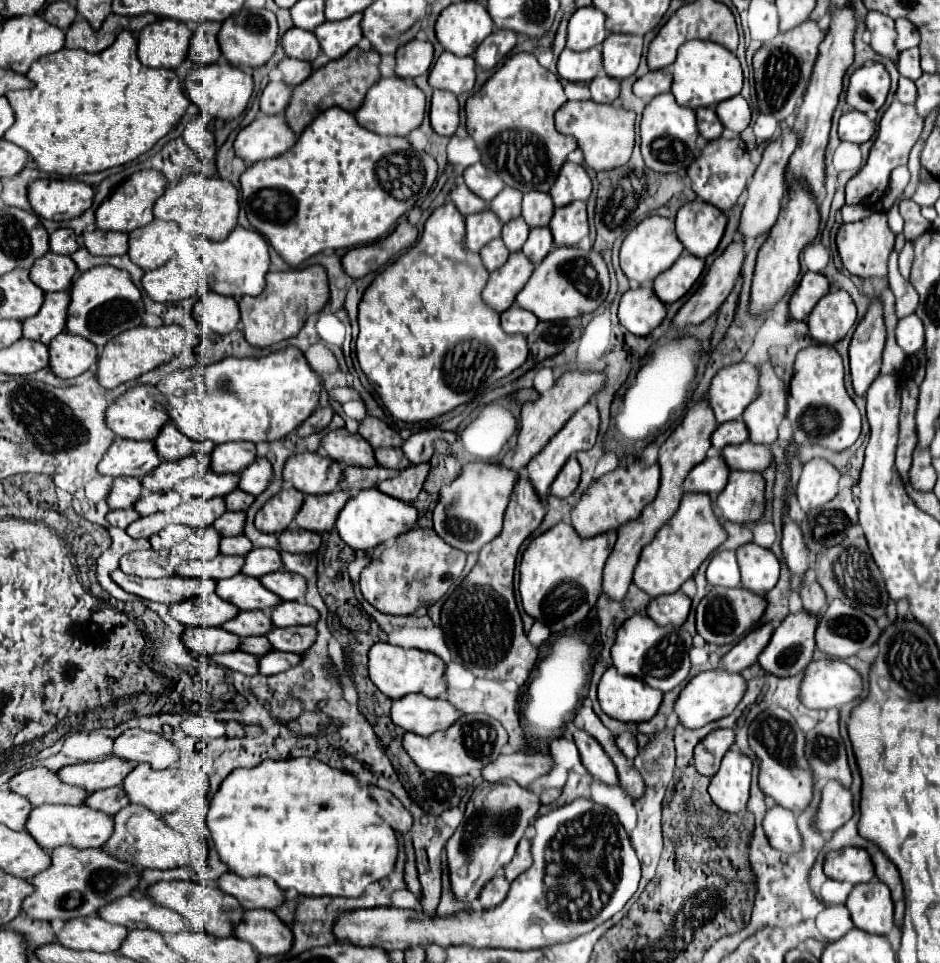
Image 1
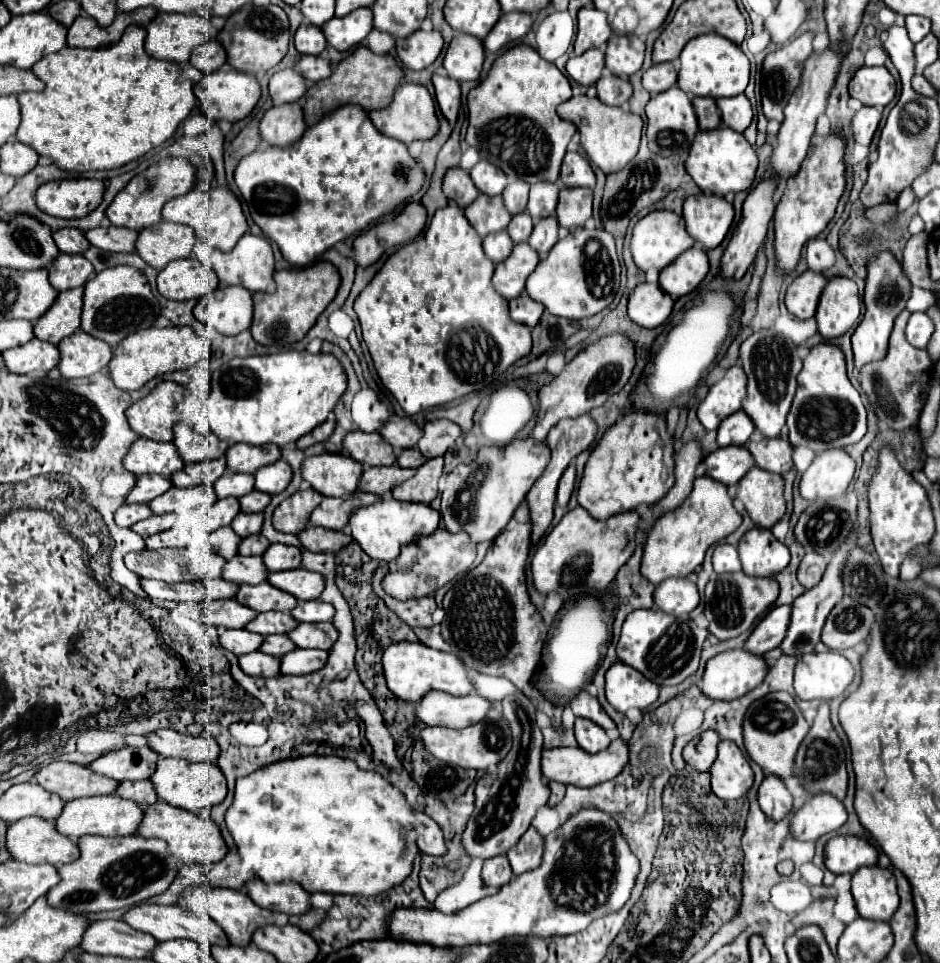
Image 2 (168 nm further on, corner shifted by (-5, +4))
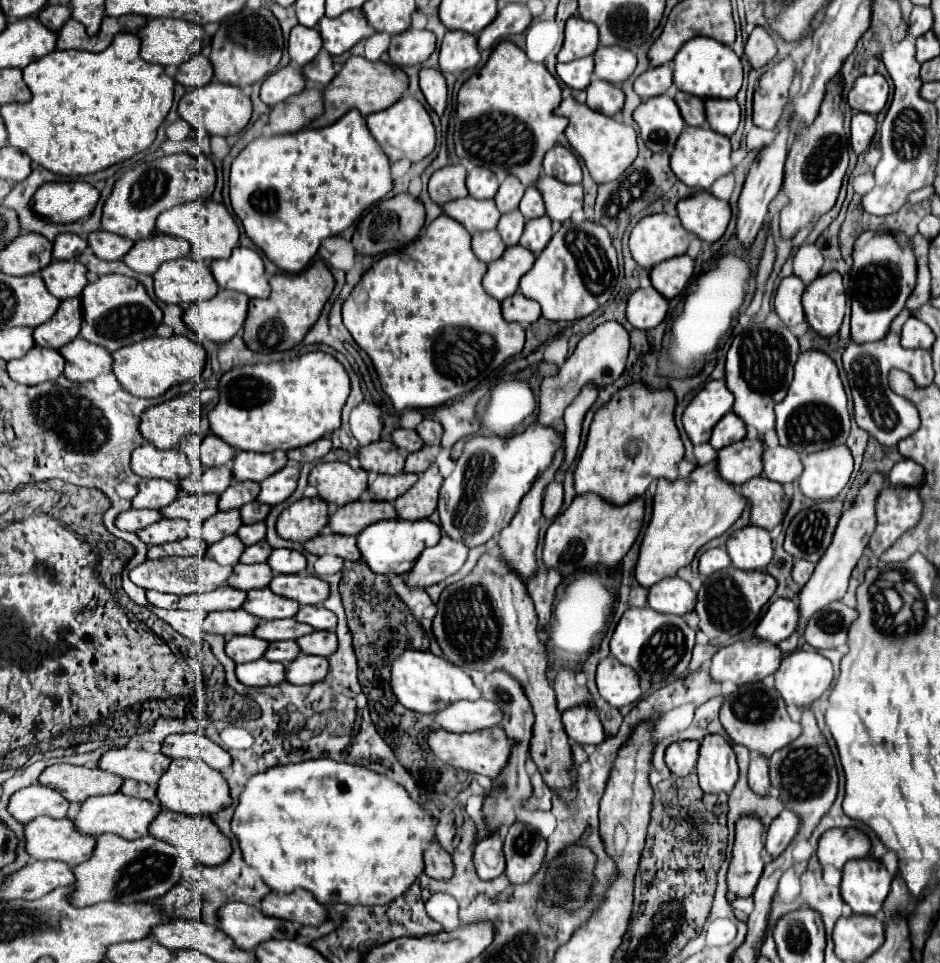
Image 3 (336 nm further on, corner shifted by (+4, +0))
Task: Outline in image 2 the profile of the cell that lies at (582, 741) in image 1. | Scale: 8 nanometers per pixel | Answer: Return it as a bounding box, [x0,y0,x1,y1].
[575,718,611,754]

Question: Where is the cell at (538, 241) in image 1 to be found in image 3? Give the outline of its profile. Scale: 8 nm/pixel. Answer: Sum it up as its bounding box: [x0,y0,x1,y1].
[520,216,552,256]

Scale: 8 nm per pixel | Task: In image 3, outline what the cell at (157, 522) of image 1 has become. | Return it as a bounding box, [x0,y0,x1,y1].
[138,520,188,546]

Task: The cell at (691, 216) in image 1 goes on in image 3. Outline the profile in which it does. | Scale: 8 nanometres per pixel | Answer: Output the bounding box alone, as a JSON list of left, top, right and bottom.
[678,192,730,242]

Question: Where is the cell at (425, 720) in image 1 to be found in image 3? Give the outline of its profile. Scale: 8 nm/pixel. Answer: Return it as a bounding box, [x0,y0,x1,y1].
[434,698,504,732]

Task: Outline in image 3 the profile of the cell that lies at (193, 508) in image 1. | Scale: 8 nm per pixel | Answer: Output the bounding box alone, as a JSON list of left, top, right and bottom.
[200,510,242,544]

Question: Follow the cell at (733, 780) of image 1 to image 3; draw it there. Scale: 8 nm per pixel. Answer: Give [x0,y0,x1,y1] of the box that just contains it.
[698,734,738,794]

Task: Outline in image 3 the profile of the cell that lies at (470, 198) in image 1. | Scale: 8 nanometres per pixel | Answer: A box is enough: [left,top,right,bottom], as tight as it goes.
[428,166,468,206]

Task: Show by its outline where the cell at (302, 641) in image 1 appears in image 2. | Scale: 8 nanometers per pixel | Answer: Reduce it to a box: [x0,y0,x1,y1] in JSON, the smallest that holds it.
[287,622,337,650]

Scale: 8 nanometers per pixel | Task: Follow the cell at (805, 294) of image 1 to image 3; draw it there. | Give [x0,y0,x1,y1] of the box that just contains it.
[774,276,806,328]

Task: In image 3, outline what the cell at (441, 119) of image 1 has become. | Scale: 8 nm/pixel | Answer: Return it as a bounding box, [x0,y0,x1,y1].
[420,68,446,116]

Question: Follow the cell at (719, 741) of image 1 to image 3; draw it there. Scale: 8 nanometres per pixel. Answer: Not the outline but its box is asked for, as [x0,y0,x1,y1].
[666,740,700,778]

